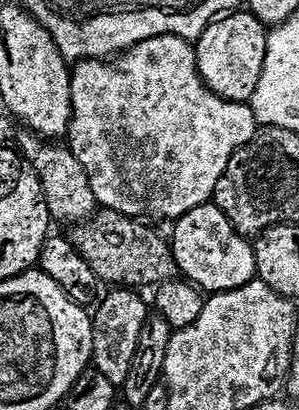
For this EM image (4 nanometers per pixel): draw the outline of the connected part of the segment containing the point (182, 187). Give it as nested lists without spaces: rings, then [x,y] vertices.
[[[170,35],[165,37],[154,37],[148,41],[143,41],[139,46],[132,48],[130,51],[124,52],[121,60],[124,61],[123,64],[119,63],[117,65],[107,65],[111,63],[104,63],[99,59],[88,59],[74,66],[71,74],[71,123],[69,126],[69,138],[71,137],[71,141],[69,140],[69,148],[71,148],[73,151],[73,155],[77,159],[77,163],[81,163],[81,167],[85,167],[85,175],[89,175],[89,187],[93,187],[93,195],[95,196],[95,200],[100,206],[102,206],[103,209],[112,209],[115,213],[123,214],[124,217],[133,217],[136,219],[148,219],[147,217],[164,217],[164,219],[169,221],[169,223],[175,223],[187,212],[191,212],[194,208],[208,204],[208,202],[214,198],[215,192],[217,191],[217,183],[225,175],[225,171],[231,162],[232,155],[234,155],[238,149],[243,149],[246,147],[246,145],[251,144],[251,142],[254,141],[257,136],[257,122],[255,119],[255,113],[251,110],[250,104],[240,103],[237,101],[225,101],[223,98],[217,96],[216,93],[212,93],[211,90],[207,88],[207,84],[203,82],[203,76],[201,76],[199,73],[196,50],[193,48],[192,42],[190,41],[183,41],[179,37],[172,37]]]

